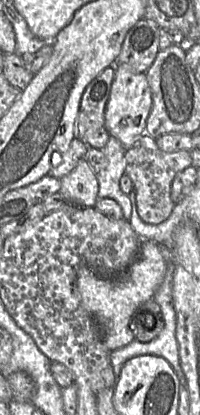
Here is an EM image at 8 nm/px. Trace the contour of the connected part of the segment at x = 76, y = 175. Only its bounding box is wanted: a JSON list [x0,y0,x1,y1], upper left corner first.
[60,159,98,207]

